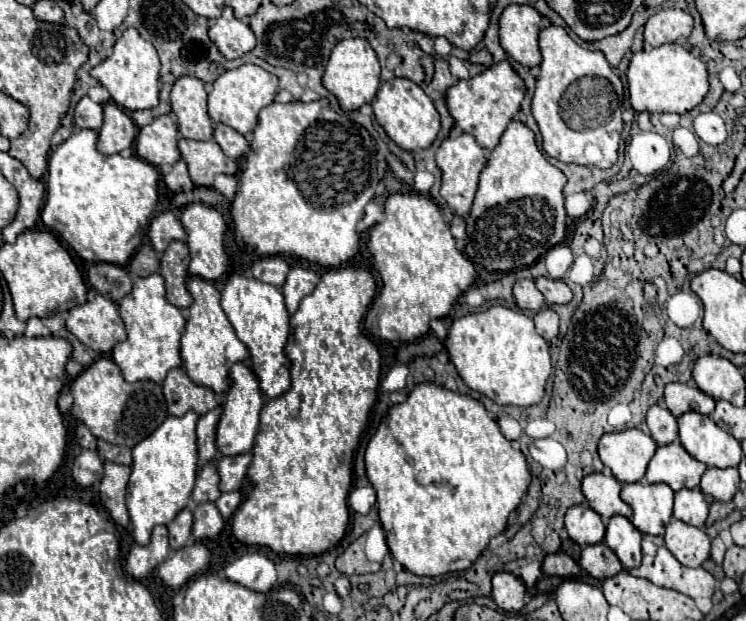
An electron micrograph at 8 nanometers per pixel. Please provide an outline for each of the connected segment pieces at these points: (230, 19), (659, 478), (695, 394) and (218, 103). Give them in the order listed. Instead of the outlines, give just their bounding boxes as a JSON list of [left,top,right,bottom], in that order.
[[209,7,257,59],[645,441,705,493],[665,383,715,417],[209,65,277,135]]

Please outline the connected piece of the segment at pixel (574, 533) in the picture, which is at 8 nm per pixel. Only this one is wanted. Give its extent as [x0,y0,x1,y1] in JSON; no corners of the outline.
[565,503,605,547]

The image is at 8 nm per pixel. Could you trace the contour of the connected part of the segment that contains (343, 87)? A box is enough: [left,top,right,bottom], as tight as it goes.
[323,37,381,111]

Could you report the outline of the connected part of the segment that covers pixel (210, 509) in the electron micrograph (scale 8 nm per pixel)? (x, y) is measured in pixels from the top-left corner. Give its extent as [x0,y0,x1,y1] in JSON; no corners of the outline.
[193,501,223,539]

